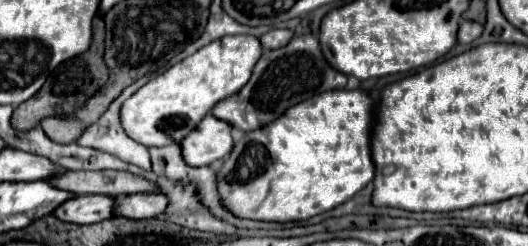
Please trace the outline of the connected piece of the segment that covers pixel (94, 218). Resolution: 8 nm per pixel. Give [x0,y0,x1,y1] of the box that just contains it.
[52,194,114,224]

